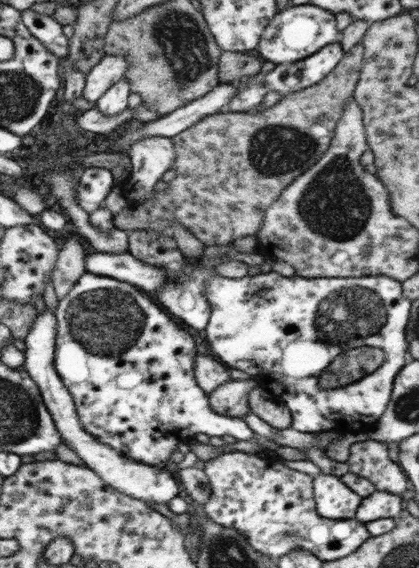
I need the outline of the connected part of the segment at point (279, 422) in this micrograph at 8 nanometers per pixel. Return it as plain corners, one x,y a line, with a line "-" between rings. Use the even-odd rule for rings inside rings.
259,386
251,390
248,402
251,413
261,418
261,420
265,420
272,428
283,430
291,427
293,416
291,416
291,412
285,406
285,403
263,398
263,389

